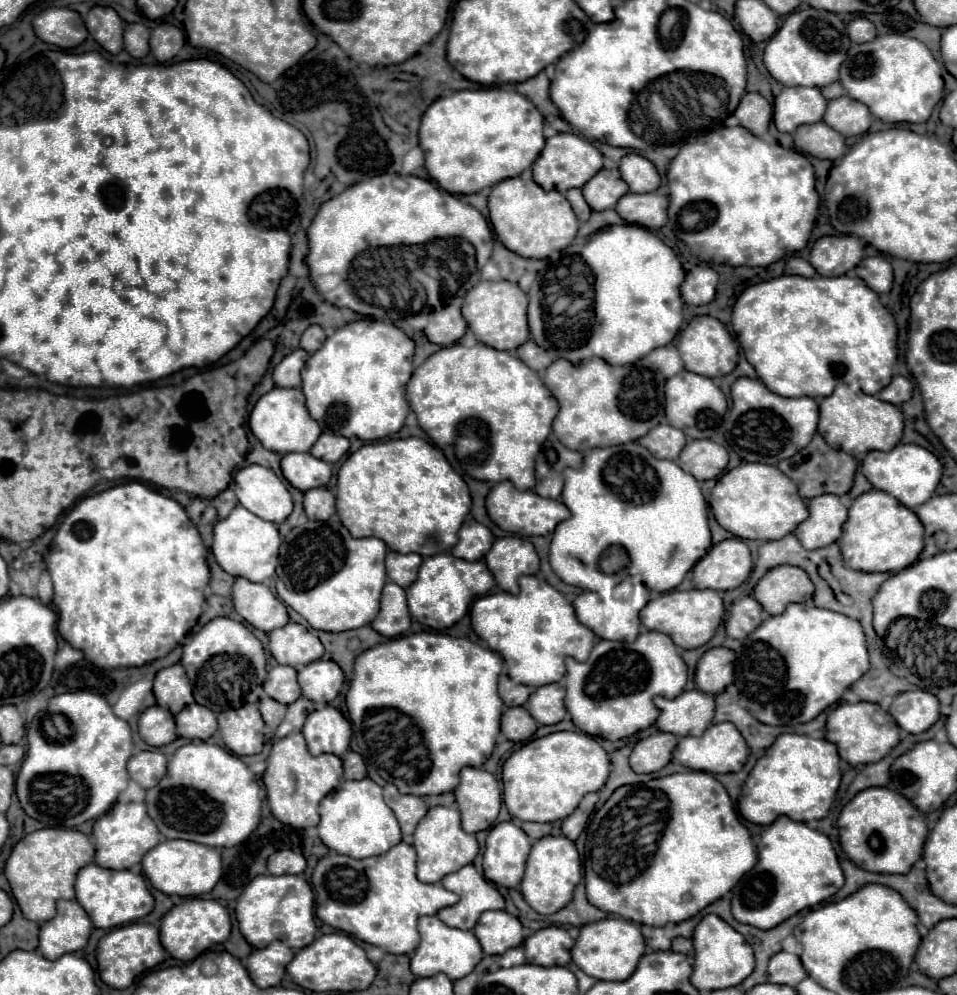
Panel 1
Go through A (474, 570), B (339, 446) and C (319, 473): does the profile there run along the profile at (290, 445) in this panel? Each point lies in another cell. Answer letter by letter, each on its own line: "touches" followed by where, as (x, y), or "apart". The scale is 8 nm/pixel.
A: apart
B: touches (315, 441)
C: touches (296, 451)

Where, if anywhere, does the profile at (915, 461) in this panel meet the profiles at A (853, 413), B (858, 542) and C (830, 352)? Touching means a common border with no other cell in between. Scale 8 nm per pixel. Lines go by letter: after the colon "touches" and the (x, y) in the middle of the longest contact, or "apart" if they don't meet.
A: touches (881, 450)
B: touches (894, 497)
C: apart

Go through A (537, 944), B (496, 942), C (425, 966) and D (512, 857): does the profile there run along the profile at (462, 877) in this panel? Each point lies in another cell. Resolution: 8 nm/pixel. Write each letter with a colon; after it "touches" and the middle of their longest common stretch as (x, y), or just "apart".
A: apart
B: touches (486, 911)
C: touches (451, 925)
D: touches (489, 880)

